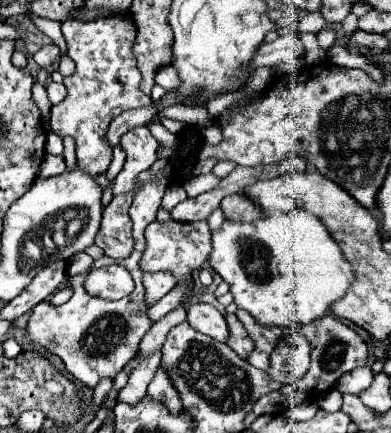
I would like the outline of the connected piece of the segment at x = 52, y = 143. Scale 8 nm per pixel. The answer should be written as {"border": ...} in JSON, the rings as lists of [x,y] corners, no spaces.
{"border":[[[55,133],[47,135],[47,153],[51,153],[51,155],[63,155],[63,141]]]}

